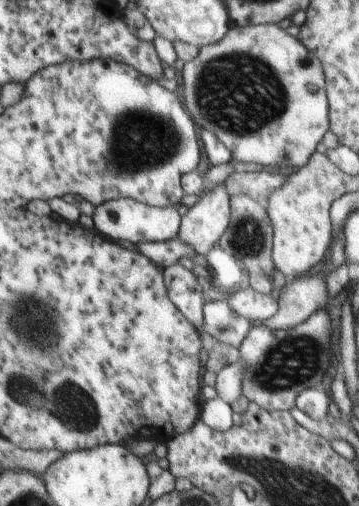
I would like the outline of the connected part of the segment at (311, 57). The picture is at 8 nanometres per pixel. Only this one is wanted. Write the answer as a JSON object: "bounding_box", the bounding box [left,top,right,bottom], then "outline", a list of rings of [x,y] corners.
{"bounding_box":[183,24,330,168],"outline":[[[233,24],[225,33],[225,36],[218,43],[210,44],[199,48],[197,56],[191,61],[185,61],[183,66],[183,90],[185,98],[185,106],[189,110],[189,116],[199,124],[202,129],[213,132],[231,153],[231,160],[235,162],[255,162],[263,166],[292,166],[293,168],[302,167],[307,164],[311,155],[317,150],[317,144],[323,140],[325,132],[330,129],[328,117],[328,98],[326,95],[326,84],[324,72],[321,70],[321,64],[317,57],[301,44],[297,38],[289,35],[285,29],[279,25],[247,25],[240,27]]]}

